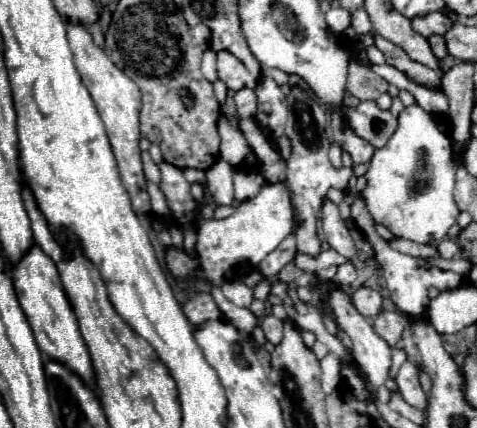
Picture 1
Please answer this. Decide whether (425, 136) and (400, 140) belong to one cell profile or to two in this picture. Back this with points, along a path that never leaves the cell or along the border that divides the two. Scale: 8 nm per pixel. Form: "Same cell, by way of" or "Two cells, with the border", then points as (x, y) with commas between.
Same cell, by way of (413, 140)

